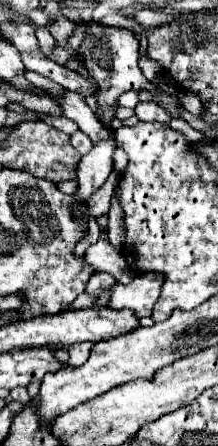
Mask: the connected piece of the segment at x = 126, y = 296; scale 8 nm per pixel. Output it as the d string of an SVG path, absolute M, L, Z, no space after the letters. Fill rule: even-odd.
M141 274L135 276L131 284L113 284L107 306L109 308L129 308L137 318L145 318L151 314L155 300L159 298L159 288L163 284L163 276L159 274Z

